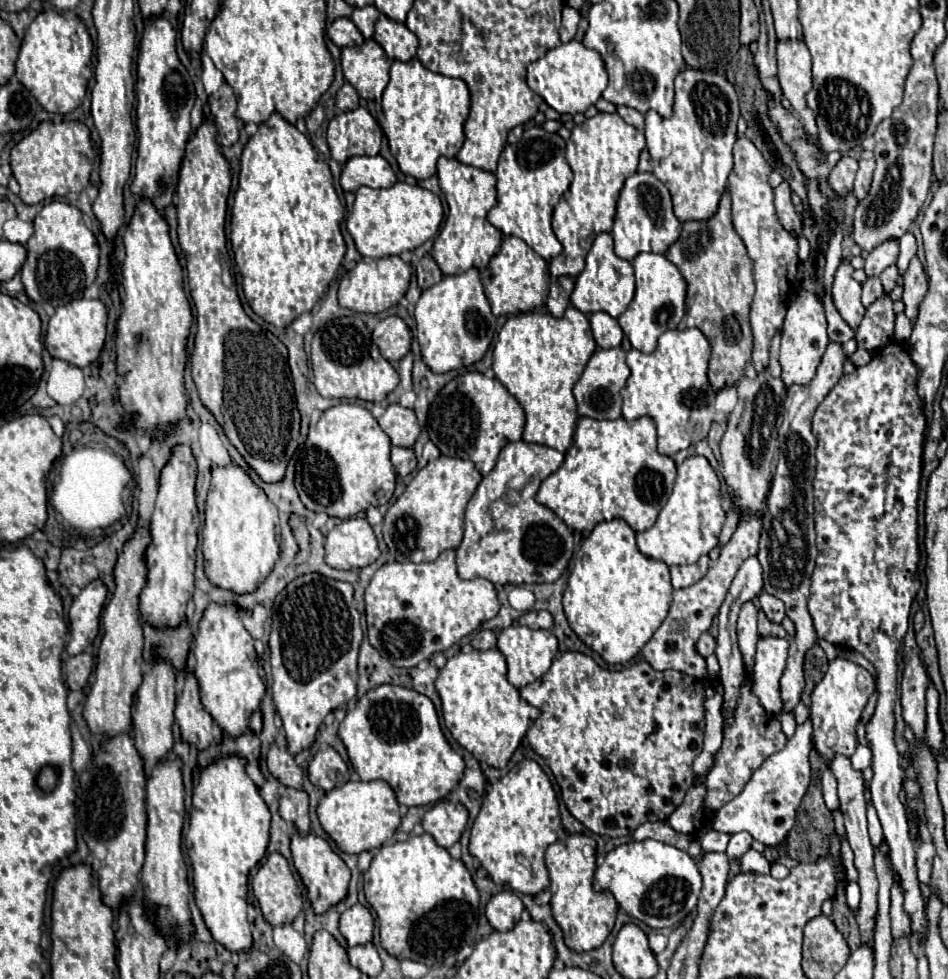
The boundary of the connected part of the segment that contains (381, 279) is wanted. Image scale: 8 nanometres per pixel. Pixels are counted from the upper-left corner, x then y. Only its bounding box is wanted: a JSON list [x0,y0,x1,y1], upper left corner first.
[338,257,412,313]

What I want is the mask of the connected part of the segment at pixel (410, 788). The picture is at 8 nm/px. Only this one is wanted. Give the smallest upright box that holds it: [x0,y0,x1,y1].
[338,685,464,807]

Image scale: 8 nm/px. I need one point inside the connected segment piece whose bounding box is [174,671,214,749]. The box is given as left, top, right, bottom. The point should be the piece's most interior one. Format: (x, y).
(195, 722)

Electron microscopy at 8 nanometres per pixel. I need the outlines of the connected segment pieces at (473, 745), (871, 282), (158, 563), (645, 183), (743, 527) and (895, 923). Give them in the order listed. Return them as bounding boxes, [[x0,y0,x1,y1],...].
[[436,649,540,769],[862,277,884,308],[140,445,200,627],[612,173,682,261],[642,515,760,781],[890,879,910,937]]

